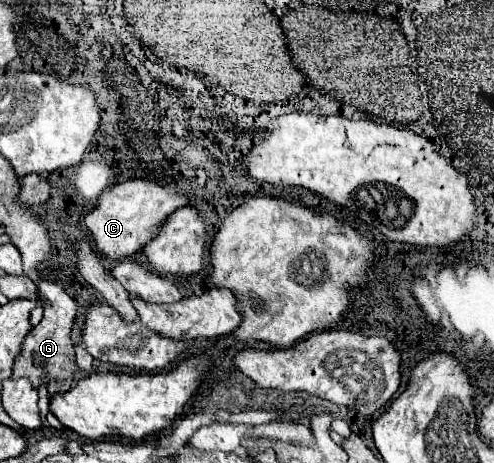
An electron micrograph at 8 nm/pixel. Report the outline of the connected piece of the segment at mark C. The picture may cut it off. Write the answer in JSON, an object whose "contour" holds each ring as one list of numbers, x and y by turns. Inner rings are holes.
{"contour":[[133,179,103,191,97,207,87,211,87,215,83,217,83,225,87,233,91,233,97,253,109,259,125,259,139,251,151,237,155,237,159,225,167,219,167,215,183,205,187,205,187,197,177,195,173,187,159,185,155,181]]}

